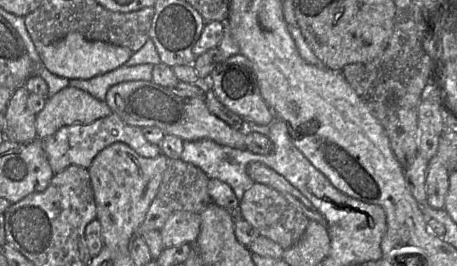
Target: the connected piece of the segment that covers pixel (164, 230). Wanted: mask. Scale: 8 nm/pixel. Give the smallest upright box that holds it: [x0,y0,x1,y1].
[160,212,200,248]

